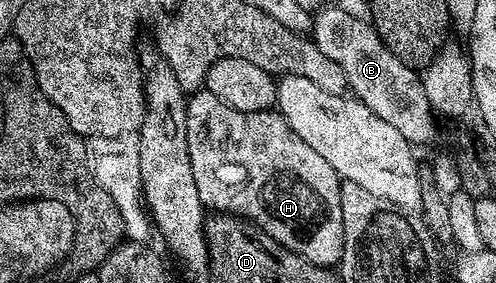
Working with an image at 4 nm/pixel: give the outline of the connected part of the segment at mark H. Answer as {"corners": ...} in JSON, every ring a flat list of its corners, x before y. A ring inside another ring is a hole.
{"corners":[[198,90,192,93,188,97,185,109,187,110,187,150,191,154,191,170,195,174,195,190,199,190,201,203,218,213,239,216,242,220,249,221,254,228,261,229,271,238,275,238,275,242,279,242,295,254,304,256,312,264,336,265,345,249,343,210,341,209,341,186,343,181,331,166,331,162,327,162,322,155,317,154,315,150,311,150,311,146,307,142,303,142,303,138,299,138,299,134,295,134,295,130,291,130,289,123,276,110,267,112,235,110,231,106,227,106,227,102,215,98,215,94,211,94,207,90]]}

